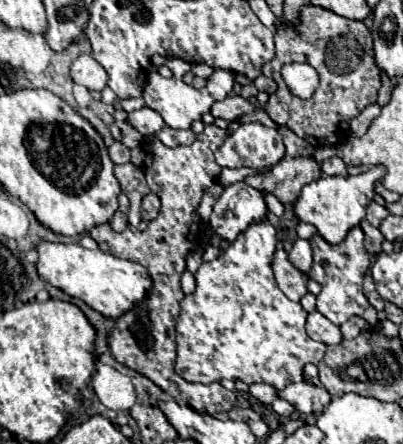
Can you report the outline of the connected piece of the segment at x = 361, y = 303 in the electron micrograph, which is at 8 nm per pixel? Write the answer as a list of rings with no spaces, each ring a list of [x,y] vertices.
[[[360,226],[352,228],[344,242],[332,246],[328,244],[322,236],[312,236],[310,240],[312,250],[314,250],[314,264],[310,270],[310,278],[316,280],[322,290],[316,300],[316,310],[326,316],[334,324],[344,324],[352,316],[362,316],[362,312],[370,306],[366,296],[362,294],[362,278],[366,270],[370,268],[370,254],[364,250],[364,232]]]

